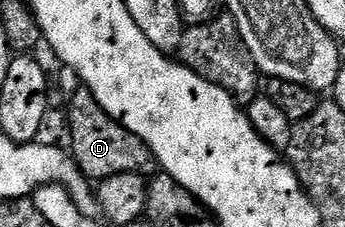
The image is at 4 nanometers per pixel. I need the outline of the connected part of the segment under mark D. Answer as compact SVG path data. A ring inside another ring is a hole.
M79 88L71 98L71 107L67 110L67 122L71 125L71 147L69 153L75 159L76 166L88 180L111 178L115 174L146 171L153 159L142 142L133 140L131 135L113 120L97 104L90 90Z

